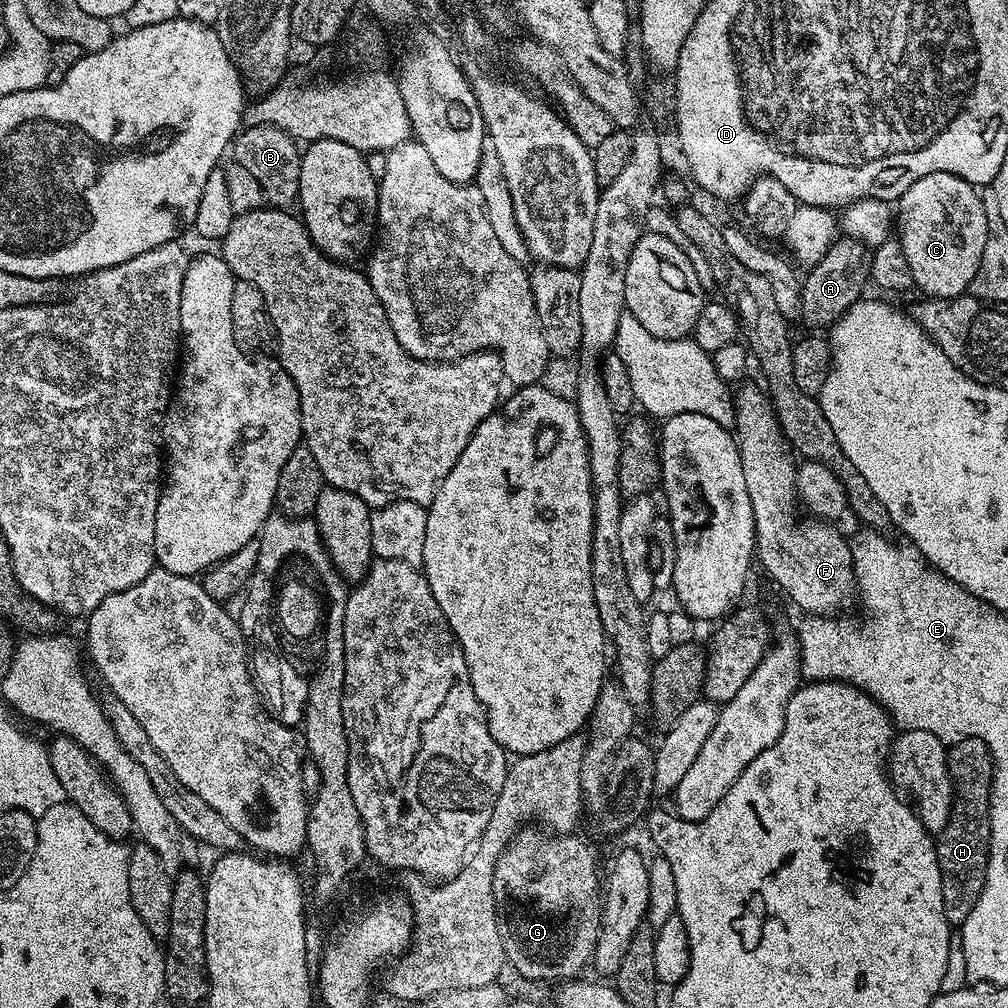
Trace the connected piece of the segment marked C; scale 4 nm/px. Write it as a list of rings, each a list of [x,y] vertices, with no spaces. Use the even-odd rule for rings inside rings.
[[[945,172],[926,174],[900,195],[898,201],[898,239],[902,250],[906,250],[906,262],[910,262],[912,283],[928,296],[937,296],[940,302],[954,300],[971,289],[974,274],[978,274],[978,262],[986,250],[988,227],[986,210],[980,201],[980,192],[962,178]]]

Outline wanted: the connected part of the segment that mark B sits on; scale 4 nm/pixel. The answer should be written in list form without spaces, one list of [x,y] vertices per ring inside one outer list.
[[[251,125],[235,137],[230,148],[231,155],[236,155],[235,163],[258,180],[265,201],[271,207],[291,207],[300,193],[302,152],[288,135],[285,129],[276,125]]]

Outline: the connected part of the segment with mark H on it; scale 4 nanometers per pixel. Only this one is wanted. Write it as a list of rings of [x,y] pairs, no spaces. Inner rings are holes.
[[[962,738],[948,748],[948,773],[952,779],[952,813],[948,825],[935,837],[938,866],[942,870],[942,902],[949,925],[964,923],[982,894],[990,842],[992,751],[982,738]]]

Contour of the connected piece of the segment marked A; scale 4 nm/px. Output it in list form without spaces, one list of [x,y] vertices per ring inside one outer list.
[[[841,237],[837,242],[829,245],[827,253],[819,263],[813,265],[808,276],[805,275],[801,285],[801,321],[820,330],[820,327],[831,327],[852,304],[863,297],[864,286],[870,278],[870,256],[865,247],[852,240],[851,237]]]

